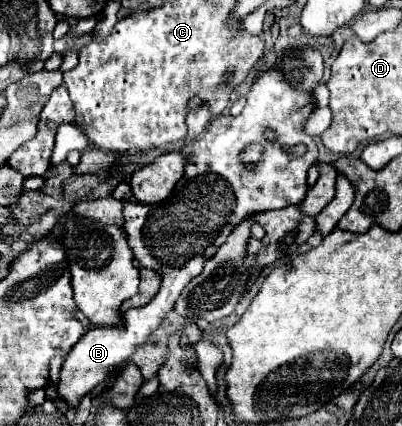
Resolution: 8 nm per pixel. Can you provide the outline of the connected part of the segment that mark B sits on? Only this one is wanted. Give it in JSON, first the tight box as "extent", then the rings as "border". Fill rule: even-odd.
{"extent":[57,69,317,409],"border":[[[269,69],[247,93],[247,105],[239,117],[229,113],[215,117],[201,137],[183,147],[183,153],[187,153],[191,159],[187,161],[185,175],[175,185],[171,197],[157,205],[143,205],[135,199],[123,203],[129,247],[133,249],[133,255],[139,259],[141,267],[161,273],[163,283],[151,303],[123,313],[123,325],[91,327],[67,353],[61,365],[57,393],[69,409],[75,409],[83,395],[101,385],[115,367],[131,359],[133,351],[149,339],[149,335],[159,327],[161,319],[173,309],[185,285],[203,271],[205,261],[211,259],[227,241],[235,225],[251,215],[299,205],[305,199],[309,189],[307,171],[313,163],[317,163],[317,145],[303,133],[303,123],[313,109],[313,93],[295,91],[283,79],[281,71]],[[265,129],[277,131],[279,139],[275,143],[265,141]],[[251,143],[259,143],[263,151],[257,163],[247,165],[239,155]],[[299,143],[307,145],[307,151],[301,157],[287,153],[287,147],[295,147]]]}

